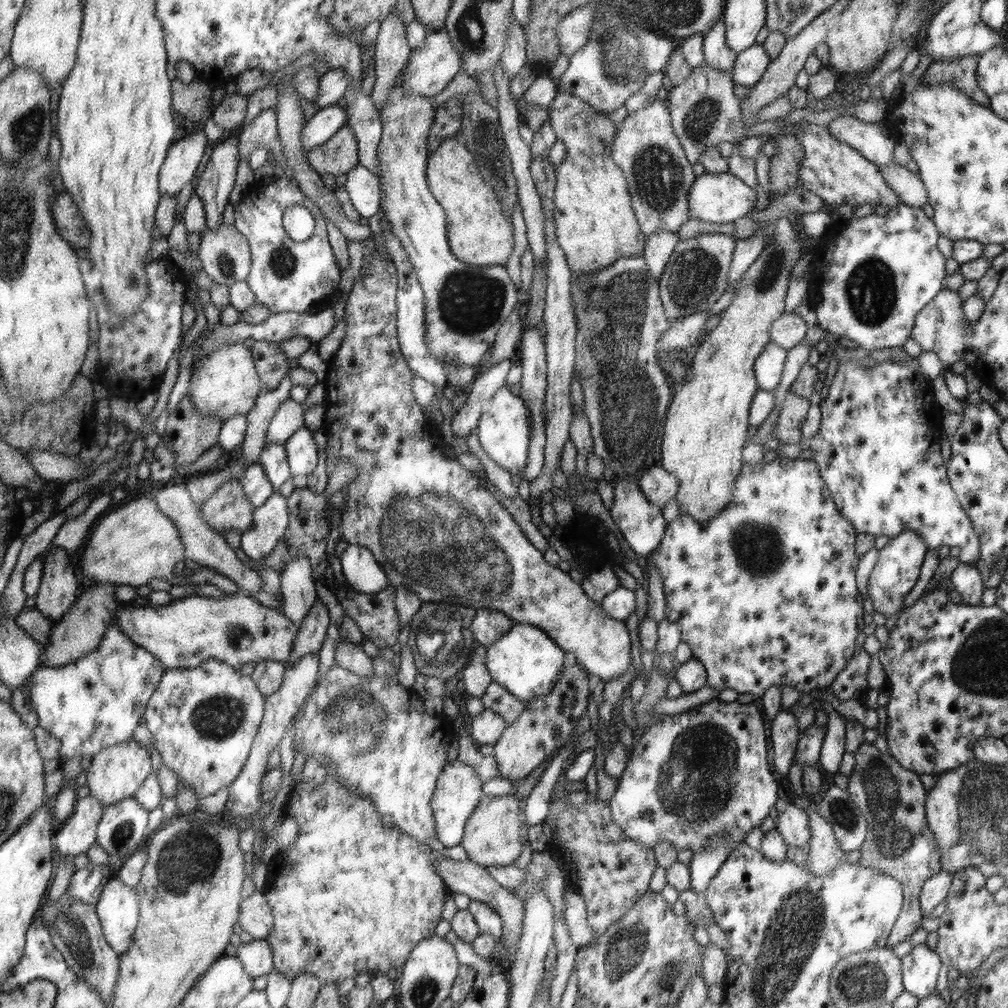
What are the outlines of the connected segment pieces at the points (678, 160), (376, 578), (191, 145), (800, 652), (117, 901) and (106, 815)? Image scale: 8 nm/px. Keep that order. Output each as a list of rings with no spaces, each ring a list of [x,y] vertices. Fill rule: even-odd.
[[[654,99],[648,108],[629,114],[615,134],[611,157],[623,170],[631,193],[631,205],[643,230],[644,238],[658,229],[677,232],[690,220],[687,201],[696,175],[686,151],[671,125],[666,103]]]
[[[349,543],[342,546],[344,552],[339,557],[342,572],[352,591],[368,595],[387,589],[386,570],[368,547]]]
[[[184,130],[180,142],[176,142],[167,154],[167,161],[160,170],[160,190],[164,195],[175,196],[192,182],[206,148],[203,130]]]
[[[778,456],[769,464],[749,464],[744,462],[744,471],[740,471],[739,478],[735,482],[735,493],[732,494],[732,502],[728,507],[716,513],[706,526],[694,521],[690,515],[680,515],[668,524],[667,533],[663,541],[645,559],[651,565],[659,568],[661,572],[666,596],[666,619],[680,625],[683,633],[683,641],[691,647],[692,658],[699,660],[707,672],[707,685],[721,691],[725,688],[732,688],[739,694],[753,694],[755,701],[769,689],[770,686],[788,685],[794,686],[796,690],[803,693],[805,698],[810,698],[812,690],[823,690],[830,688],[835,678],[844,670],[847,662],[854,657],[856,650],[856,638],[860,630],[865,627],[862,622],[864,610],[860,602],[860,592],[856,588],[856,568],[858,568],[858,555],[855,551],[856,530],[842,512],[835,506],[834,496],[828,491],[827,484],[820,474],[819,466],[811,458],[798,457],[795,460]],[[758,558],[770,558],[770,562],[762,564],[762,568],[756,570]]]
[[[112,877],[95,910],[102,922],[104,941],[118,955],[128,952],[134,946],[134,934],[139,924],[139,897],[135,888]]]
[[[134,797],[105,807],[97,826],[96,842],[107,854],[123,859],[131,857],[151,836],[146,829],[148,813],[147,807]]]

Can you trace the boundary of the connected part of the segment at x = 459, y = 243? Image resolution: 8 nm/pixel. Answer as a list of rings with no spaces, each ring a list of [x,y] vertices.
[[[447,138],[434,152],[430,152],[427,183],[447,213],[447,238],[452,254],[472,266],[506,264],[514,250],[512,224],[502,214],[498,195],[481,174],[474,155],[461,139]]]

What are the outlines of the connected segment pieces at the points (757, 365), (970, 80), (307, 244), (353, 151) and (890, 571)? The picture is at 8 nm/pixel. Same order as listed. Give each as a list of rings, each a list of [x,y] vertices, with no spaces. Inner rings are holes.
[[[772,340],[764,347],[753,364],[754,376],[759,390],[773,391],[780,382],[787,352]]]
[[[978,56],[934,61],[926,69],[921,80],[930,85],[957,86],[968,98],[988,108],[989,98],[982,92],[977,79]]]
[[[284,176],[270,184],[257,182],[244,194],[242,200],[235,205],[235,227],[250,243],[251,247],[251,274],[246,282],[256,297],[256,303],[269,306],[272,313],[306,313],[308,308],[324,300],[340,284],[340,268],[336,264],[334,252],[328,242],[328,230],[326,230],[325,218],[322,218],[320,209],[311,201],[307,200],[306,194],[299,189],[294,180]],[[291,206],[305,206],[310,210],[315,220],[315,229],[312,236],[304,242],[296,242],[290,238],[283,227],[284,211]]]
[[[347,125],[330,141],[306,152],[306,156],[312,168],[322,176],[347,174],[359,164],[358,143]]]
[[[906,532],[892,537],[887,545],[879,550],[878,560],[868,581],[868,597],[874,605],[876,612],[884,616],[894,616],[902,610],[904,598],[910,594],[910,590],[916,585],[920,566],[924,562],[924,556],[928,552],[927,542],[915,532]]]

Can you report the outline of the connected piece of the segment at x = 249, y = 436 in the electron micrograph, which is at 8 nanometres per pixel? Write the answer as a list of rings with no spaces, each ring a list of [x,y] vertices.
[[[287,376],[276,388],[268,389],[264,386],[259,392],[254,408],[245,414],[247,427],[244,442],[241,444],[244,463],[252,465],[259,461],[260,454],[267,445],[270,421],[280,405],[290,399],[290,390],[293,386],[293,382]]]

